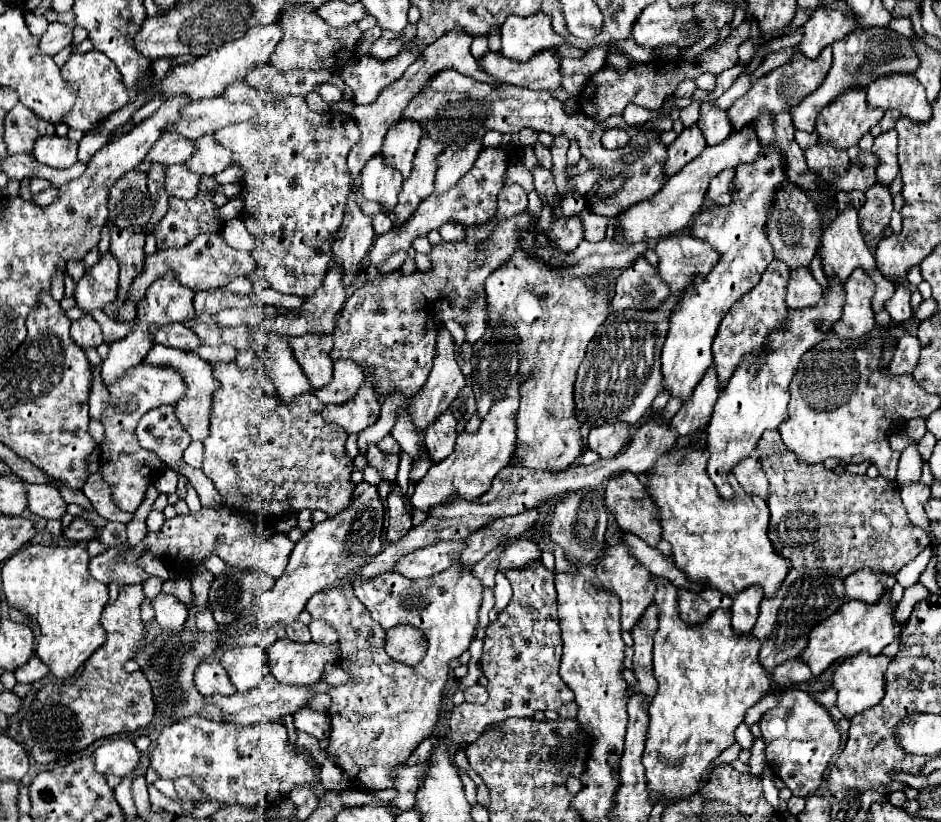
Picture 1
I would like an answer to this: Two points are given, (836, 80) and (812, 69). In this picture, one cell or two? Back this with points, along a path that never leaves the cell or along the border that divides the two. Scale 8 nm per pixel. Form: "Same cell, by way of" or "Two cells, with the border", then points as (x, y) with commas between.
Two cells, with the border (790, 113), (792, 108), (801, 104), (806, 99), (806, 96), (815, 92), (815, 89), (818, 89), (819, 85), (823, 84), (833, 62), (831, 46)

